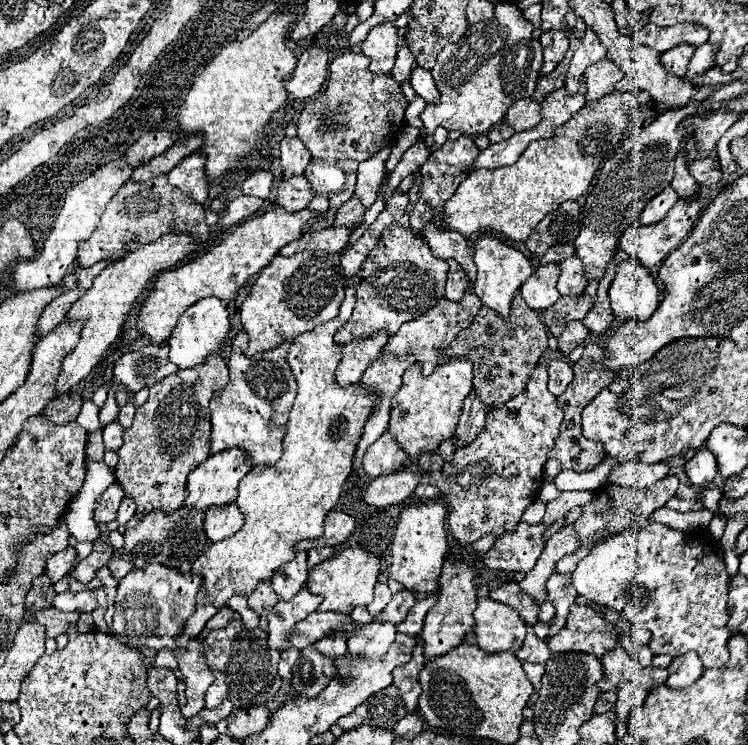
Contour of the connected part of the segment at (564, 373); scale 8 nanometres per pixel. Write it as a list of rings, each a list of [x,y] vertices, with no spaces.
[[[550,361],[548,365],[548,391],[552,395],[560,395],[566,391],[572,381],[572,367],[566,361]]]

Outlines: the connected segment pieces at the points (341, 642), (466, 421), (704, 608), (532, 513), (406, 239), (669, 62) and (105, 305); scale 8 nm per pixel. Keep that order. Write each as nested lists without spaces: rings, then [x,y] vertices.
[[[336,631],[336,633],[332,633],[332,637],[322,637],[322,639],[316,641],[314,645],[316,645],[326,657],[336,659],[336,657],[342,657],[342,655],[346,653],[346,639],[348,639],[348,637],[344,637],[344,633]]]
[[[472,391],[470,397],[464,401],[462,413],[460,413],[460,421],[456,427],[456,437],[458,437],[458,447],[468,445],[486,425],[486,405],[476,397],[476,393]]]
[[[650,523],[650,525],[642,527],[642,529],[626,529],[626,531],[618,533],[618,535],[614,535],[614,537],[608,537],[606,541],[598,543],[598,545],[590,551],[590,555],[586,555],[586,557],[578,563],[578,567],[574,569],[574,573],[572,573],[572,585],[576,587],[578,595],[582,595],[582,597],[586,597],[586,599],[590,599],[590,601],[594,601],[594,603],[600,603],[600,605],[604,605],[604,607],[610,607],[610,609],[614,609],[618,615],[622,615],[624,619],[628,619],[628,621],[632,621],[632,623],[636,623],[636,625],[648,629],[648,631],[652,633],[652,639],[650,639],[650,649],[652,649],[652,653],[656,653],[656,655],[664,653],[664,655],[676,657],[676,655],[684,655],[684,653],[688,653],[688,651],[696,651],[698,657],[704,661],[704,667],[722,667],[722,665],[728,661],[726,643],[728,643],[728,639],[730,639],[730,635],[732,635],[732,633],[726,629],[726,623],[728,623],[728,581],[730,581],[730,575],[726,573],[724,559],[718,555],[716,549],[718,549],[718,545],[716,545],[714,541],[710,541],[710,537],[708,537],[706,533],[702,533],[702,531],[698,531],[698,533],[676,531],[676,529],[670,529],[670,527],[660,525],[660,523]]]
[[[534,501],[534,503],[526,509],[526,513],[522,515],[522,519],[524,519],[526,523],[530,523],[530,525],[536,525],[536,523],[540,523],[540,521],[544,519],[544,511],[546,511],[546,505],[544,505],[542,501]]]
[[[404,213],[400,221],[384,229],[378,245],[368,253],[360,271],[352,277],[356,307],[348,323],[336,333],[336,341],[344,345],[354,337],[370,337],[378,329],[386,329],[388,335],[394,335],[402,323],[424,315],[444,297],[446,273],[448,263],[434,257],[430,247],[410,231],[408,213]]]
[[[680,43],[668,51],[662,53],[662,65],[666,67],[668,73],[672,75],[678,75],[678,77],[684,77],[686,73],[686,67],[690,63],[690,57],[694,55],[696,47],[694,45],[688,45],[688,43]]]
[[[168,233],[160,239],[156,239],[154,243],[142,245],[136,251],[128,253],[126,257],[118,259],[116,263],[108,265],[94,281],[94,285],[72,305],[70,313],[66,319],[84,319],[84,329],[82,329],[82,339],[76,345],[76,349],[62,361],[62,373],[58,377],[56,389],[58,395],[70,391],[72,387],[76,387],[88,373],[90,369],[100,361],[100,357],[106,353],[106,349],[114,343],[114,339],[120,333],[120,327],[124,323],[126,313],[132,309],[134,301],[144,293],[148,281],[154,277],[154,273],[160,273],[164,269],[176,267],[176,263],[180,263],[182,259],[186,259],[186,255],[190,255],[192,251],[196,251],[198,241],[196,237],[190,237],[186,233]]]

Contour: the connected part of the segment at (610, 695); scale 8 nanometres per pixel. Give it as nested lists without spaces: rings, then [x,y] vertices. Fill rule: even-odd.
[[[608,691],[608,693],[600,693],[596,705],[594,705],[594,713],[604,713],[608,709],[612,709],[616,703],[616,693],[614,691]]]

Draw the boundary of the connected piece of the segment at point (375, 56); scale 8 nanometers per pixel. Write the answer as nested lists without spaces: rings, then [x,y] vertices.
[[[380,23],[368,31],[362,43],[362,53],[370,57],[372,73],[390,73],[396,63],[400,35],[394,23]]]

